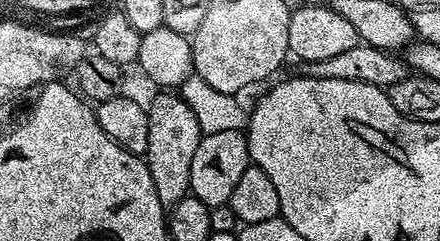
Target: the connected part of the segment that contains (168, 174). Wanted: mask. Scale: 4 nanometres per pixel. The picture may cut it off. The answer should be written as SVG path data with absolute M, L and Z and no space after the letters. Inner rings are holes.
M164 90L147 105L150 122L150 142L146 153L146 163L150 170L150 178L154 178L154 190L158 190L158 198L165 210L171 210L184 196L190 192L190 162L194 162L194 154L198 151L201 130L198 118L184 101L183 96Z

